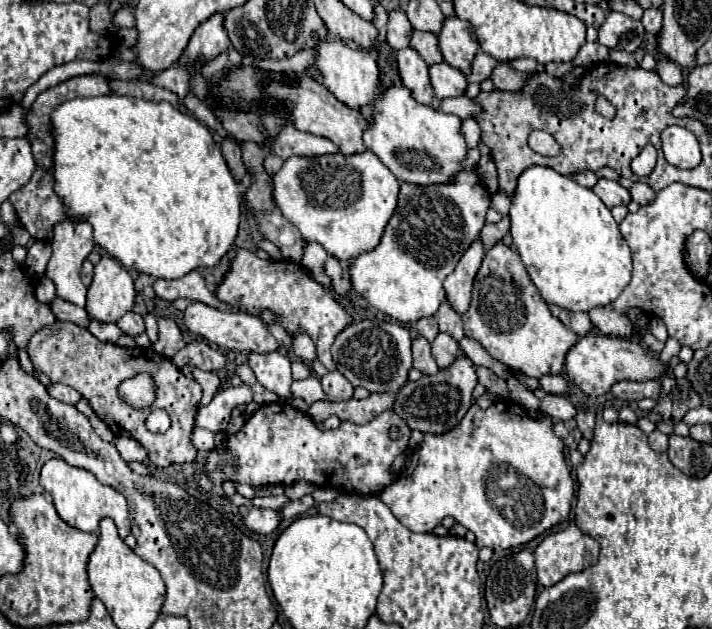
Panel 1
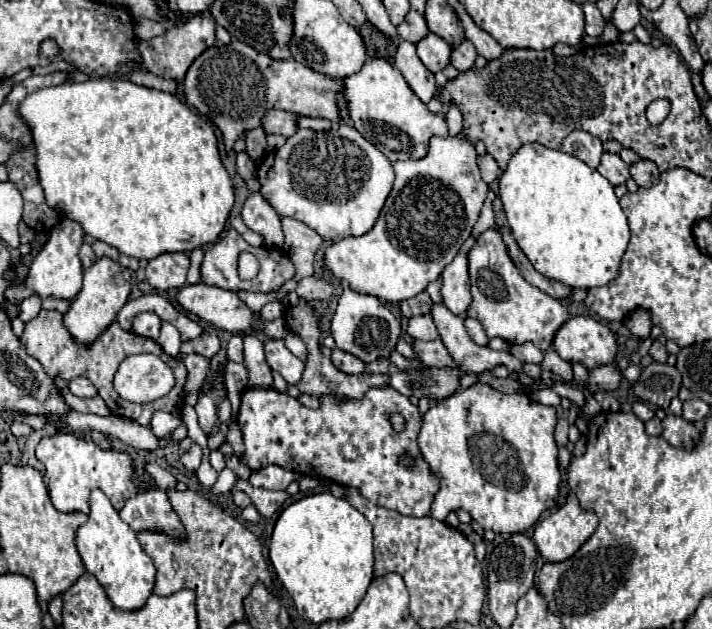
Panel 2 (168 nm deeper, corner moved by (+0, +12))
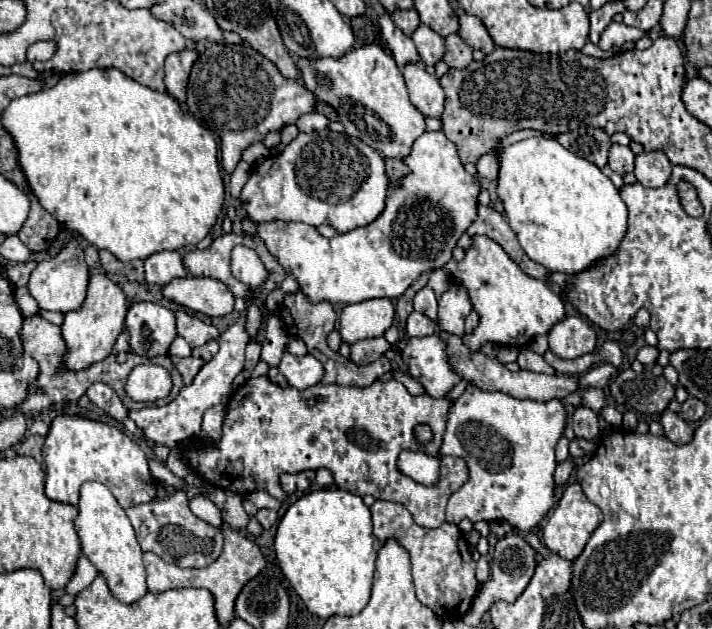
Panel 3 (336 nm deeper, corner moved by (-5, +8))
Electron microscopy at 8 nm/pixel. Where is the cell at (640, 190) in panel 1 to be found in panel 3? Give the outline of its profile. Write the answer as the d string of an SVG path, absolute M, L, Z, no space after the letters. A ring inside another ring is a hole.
M642 152L636 156L634 176L646 188L660 188L668 182L672 166L664 152Z

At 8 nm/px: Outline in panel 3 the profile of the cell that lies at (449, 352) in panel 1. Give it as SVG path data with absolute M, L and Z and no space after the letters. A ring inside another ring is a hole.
M412 312L406 320L406 332L408 332L408 336L424 338L424 336L438 334L440 330L436 324L432 324L432 320L428 320L428 316L424 316L420 312Z

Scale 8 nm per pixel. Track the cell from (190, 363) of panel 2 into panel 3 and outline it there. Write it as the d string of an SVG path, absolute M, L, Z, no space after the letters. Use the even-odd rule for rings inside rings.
M188 356L188 358L174 358L174 366L178 368L178 372L184 378L184 384L190 384L194 380L194 376L200 372L200 368L204 366L204 360Z

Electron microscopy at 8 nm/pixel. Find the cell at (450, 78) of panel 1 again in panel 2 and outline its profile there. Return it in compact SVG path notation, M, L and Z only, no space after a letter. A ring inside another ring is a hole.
M429 32L415 46L417 46L417 56L427 66L427 70L439 72L439 70L443 70L449 64L451 46L441 36L435 36L433 32Z

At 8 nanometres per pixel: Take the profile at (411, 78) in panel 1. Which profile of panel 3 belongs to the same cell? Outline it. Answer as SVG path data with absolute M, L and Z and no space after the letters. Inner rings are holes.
M408 62L402 68L410 102L424 114L440 118L444 110L444 90L440 88L440 82L436 76L428 74L422 62Z

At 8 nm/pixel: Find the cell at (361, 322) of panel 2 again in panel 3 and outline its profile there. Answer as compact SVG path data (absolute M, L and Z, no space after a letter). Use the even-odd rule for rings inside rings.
M388 298L364 300L344 306L340 314L340 336L344 342L354 344L358 340L382 338L394 322L394 306Z

